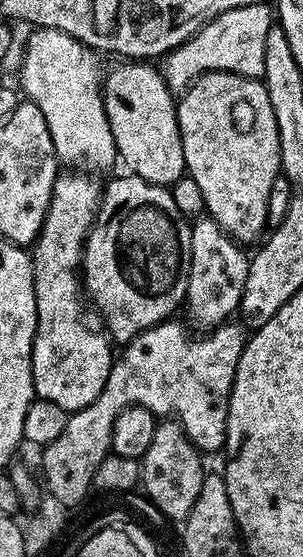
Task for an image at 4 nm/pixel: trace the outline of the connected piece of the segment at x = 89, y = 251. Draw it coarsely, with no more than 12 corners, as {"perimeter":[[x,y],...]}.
{"perimeter":[[131,173],[102,187],[82,287],[116,345],[185,302],[189,220]]}

